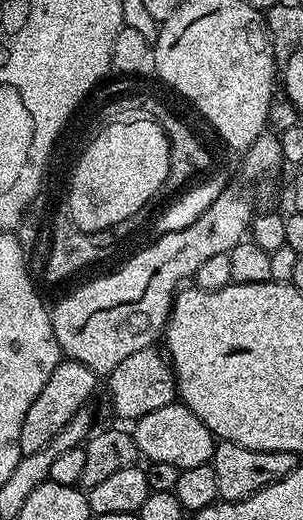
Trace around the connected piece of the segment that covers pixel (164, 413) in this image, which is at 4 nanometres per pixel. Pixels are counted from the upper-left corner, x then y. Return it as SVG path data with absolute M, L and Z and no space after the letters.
M174 402L167 406L159 406L159 410L151 410L151 414L143 414L132 425L133 440L137 444L138 453L146 456L149 462L171 462L176 468L190 468L210 463L213 458L215 437L207 426L196 416L184 402Z

